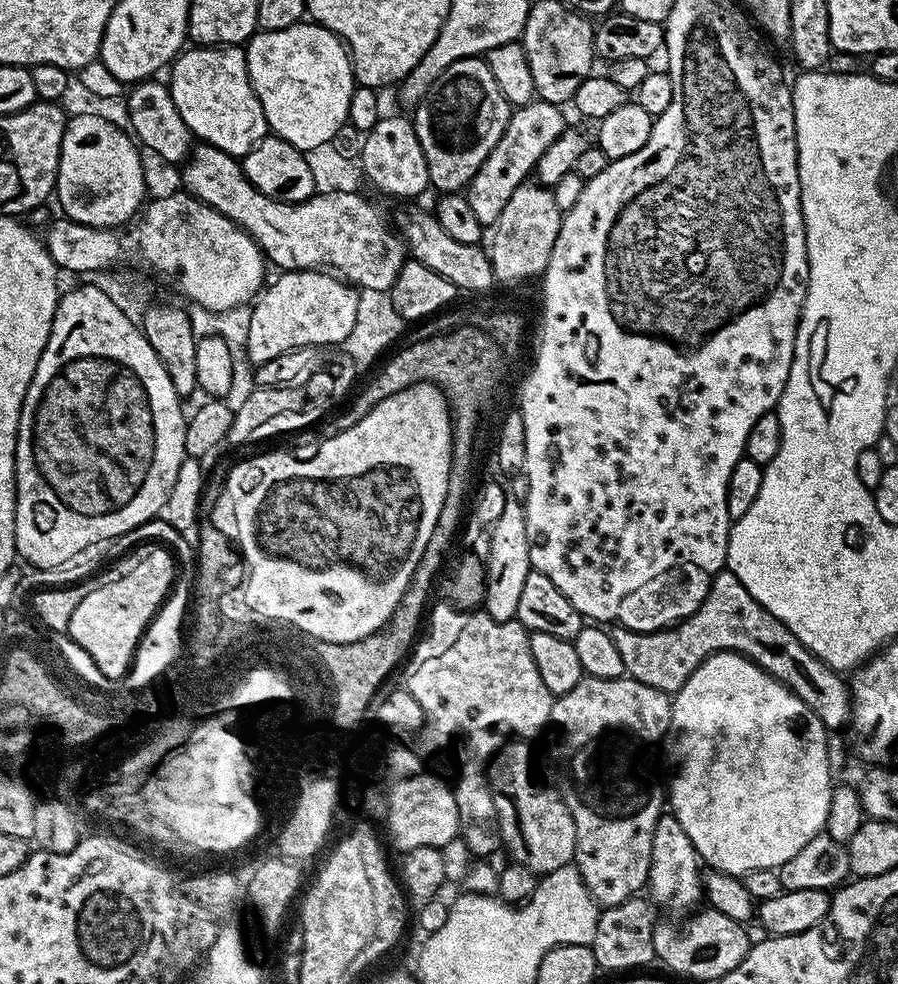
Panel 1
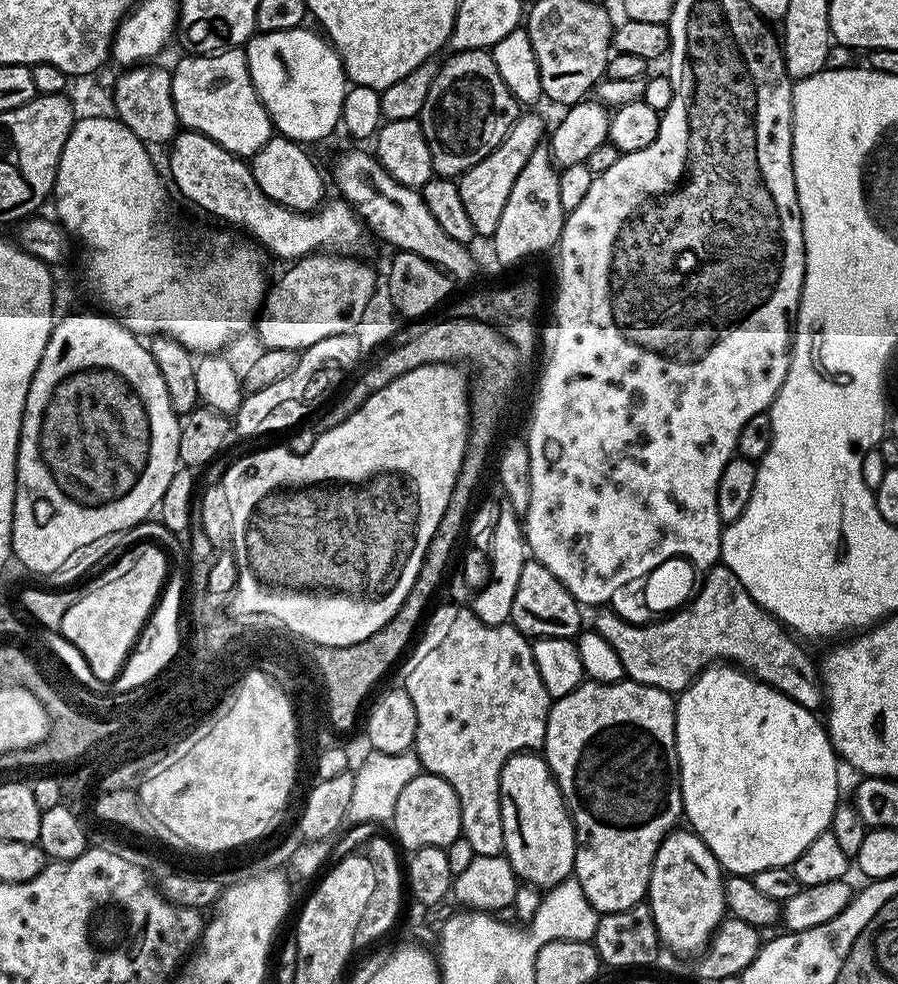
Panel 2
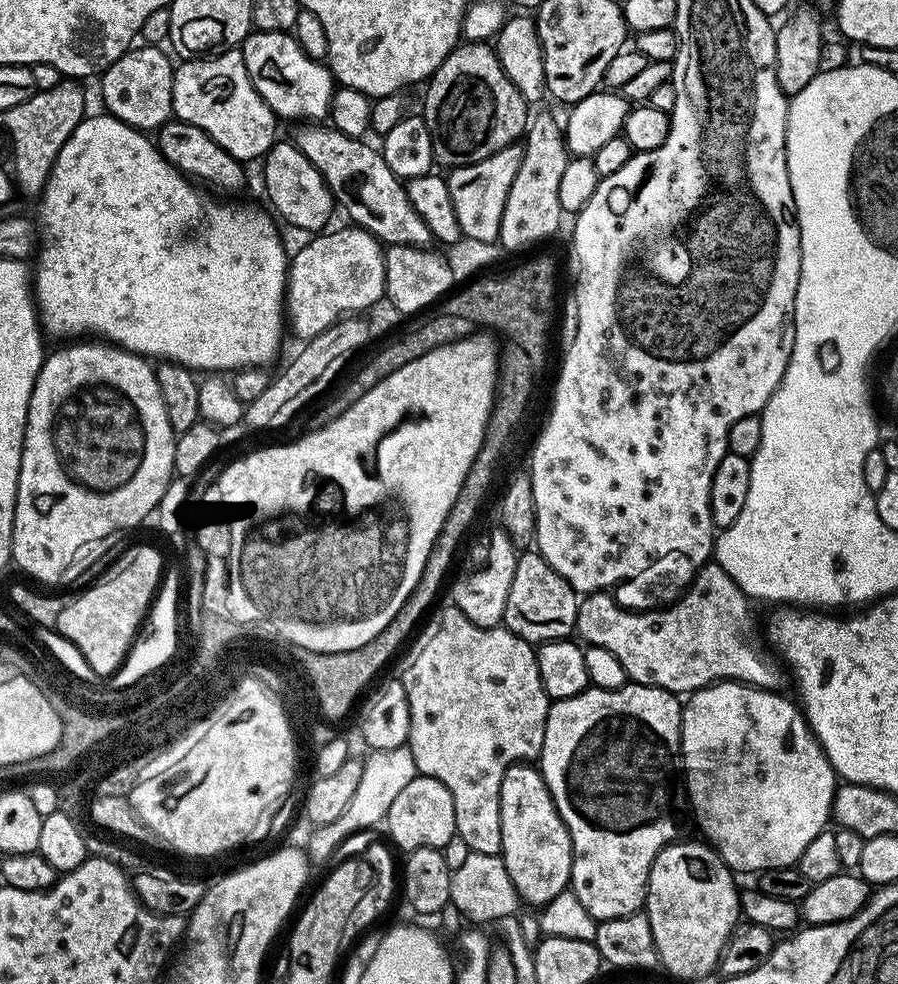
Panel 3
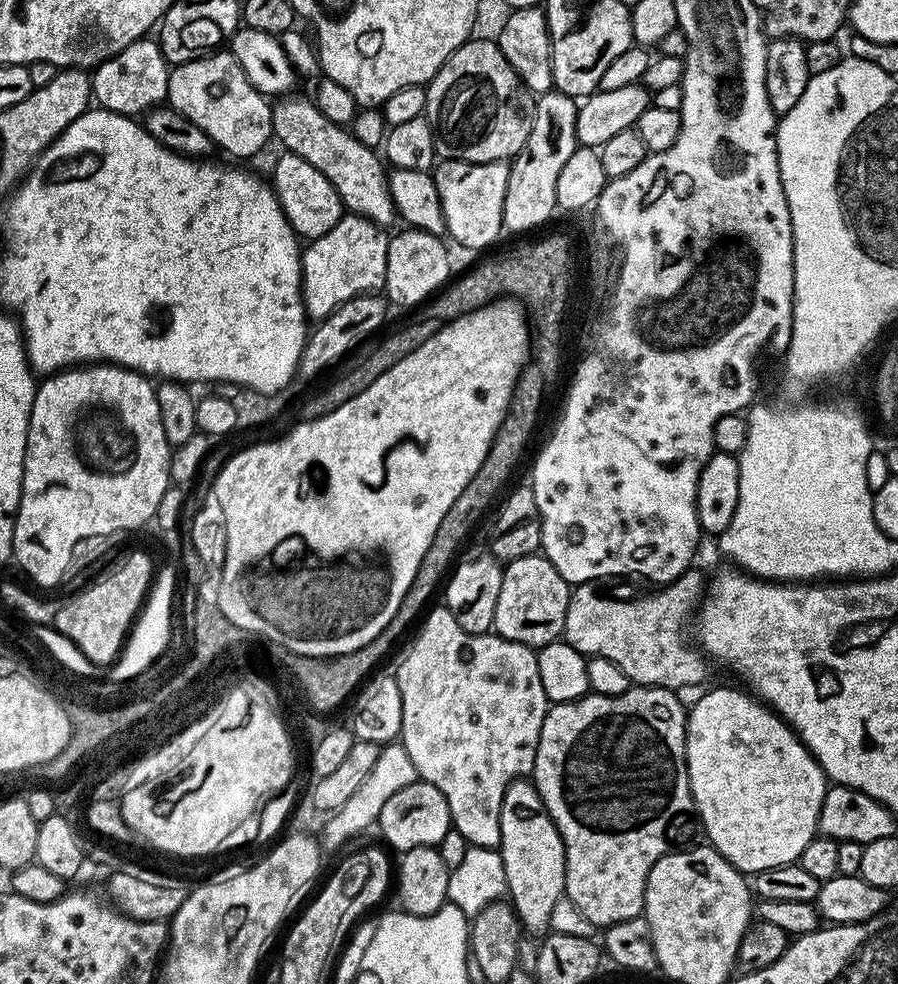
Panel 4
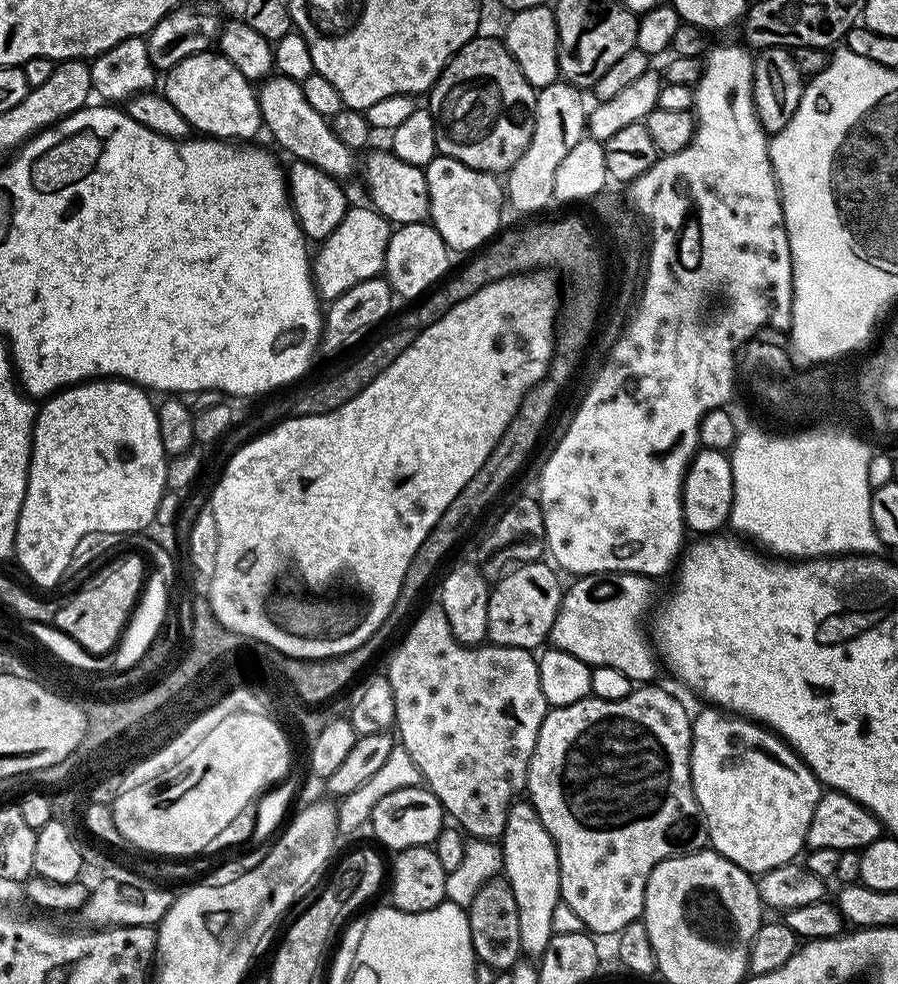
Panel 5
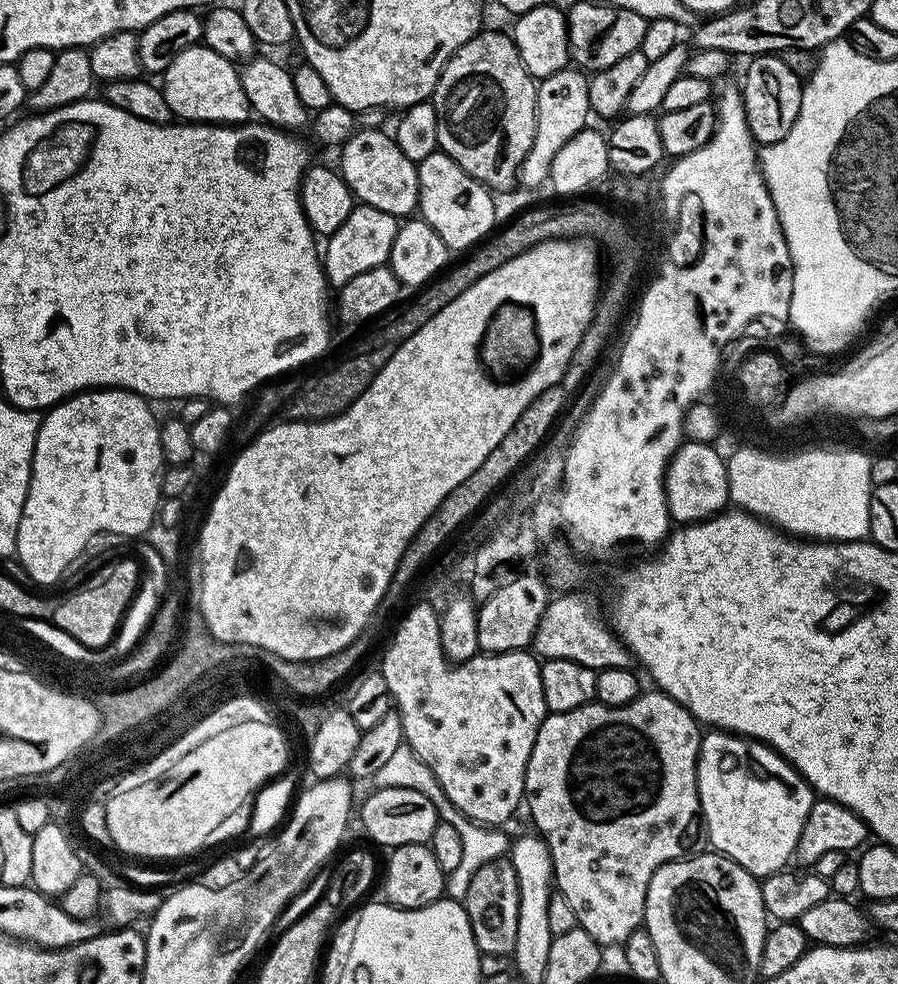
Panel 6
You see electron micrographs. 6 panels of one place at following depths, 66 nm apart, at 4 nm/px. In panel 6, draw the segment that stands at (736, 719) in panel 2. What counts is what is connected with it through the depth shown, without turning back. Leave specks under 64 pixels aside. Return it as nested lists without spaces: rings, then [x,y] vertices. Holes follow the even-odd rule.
[[[708,730],[700,737],[700,757],[696,767],[696,777],[698,778],[698,794],[700,795],[700,811],[704,817],[704,826],[706,829],[706,840],[715,851],[721,856],[729,856],[738,866],[745,868],[752,876],[763,878],[781,871],[785,867],[787,860],[793,859],[798,842],[798,834],[802,834],[802,826],[806,822],[806,814],[810,814],[810,806],[814,799],[812,787],[806,783],[800,772],[787,764],[782,757],[778,755],[773,748],[767,744],[762,744],[758,740],[750,740],[746,736],[737,736],[734,732],[722,732],[719,730]]]

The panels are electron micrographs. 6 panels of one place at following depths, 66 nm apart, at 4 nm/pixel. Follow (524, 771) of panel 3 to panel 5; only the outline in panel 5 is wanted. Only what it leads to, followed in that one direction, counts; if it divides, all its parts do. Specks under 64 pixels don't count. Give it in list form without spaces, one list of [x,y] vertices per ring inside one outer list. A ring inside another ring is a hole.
[[[527,802],[513,803],[508,810],[502,837],[504,849],[503,879],[514,890],[514,902],[518,902],[518,938],[520,950],[525,957],[538,958],[550,946],[556,932],[554,910],[562,903],[560,899],[560,871],[558,850],[542,826],[542,818]]]

